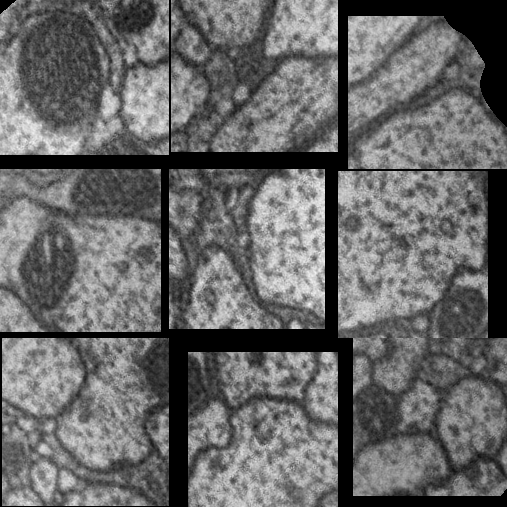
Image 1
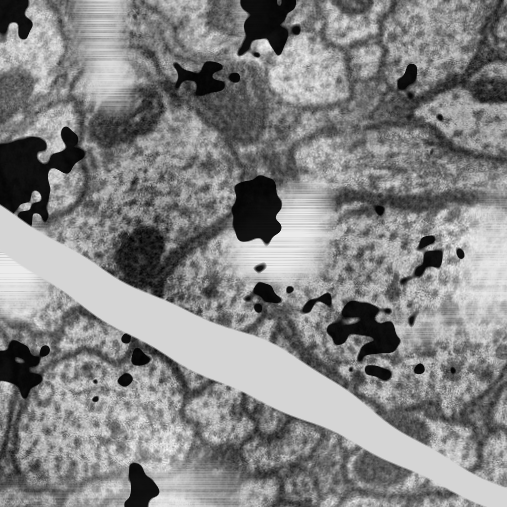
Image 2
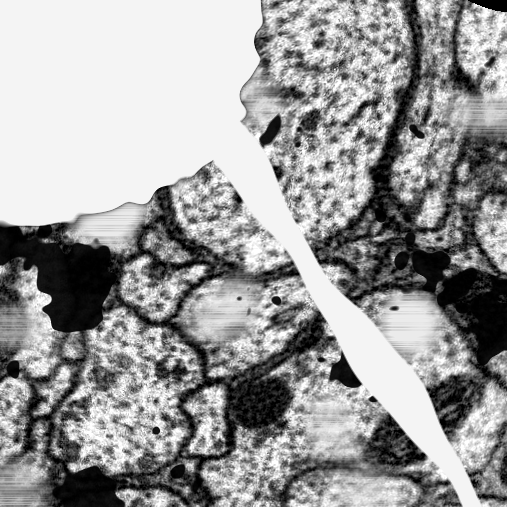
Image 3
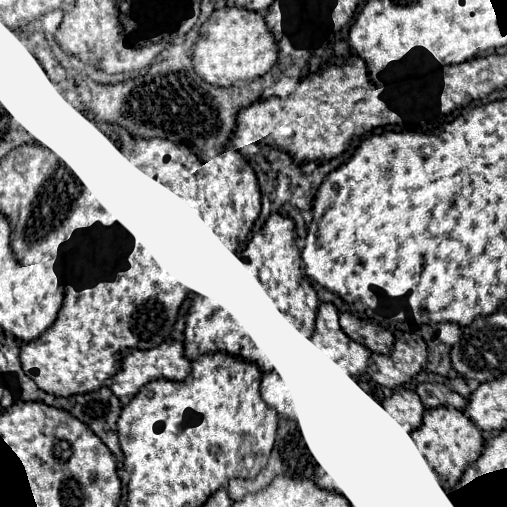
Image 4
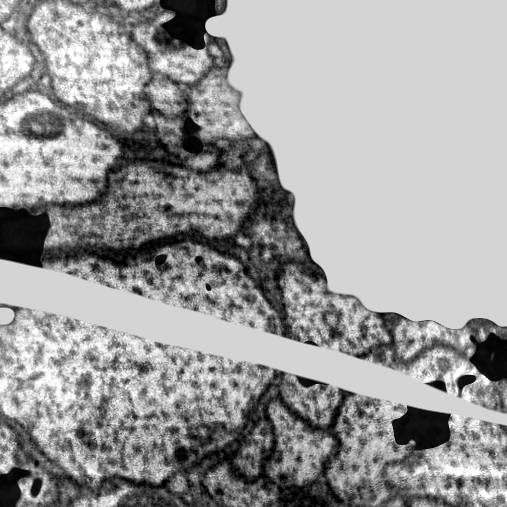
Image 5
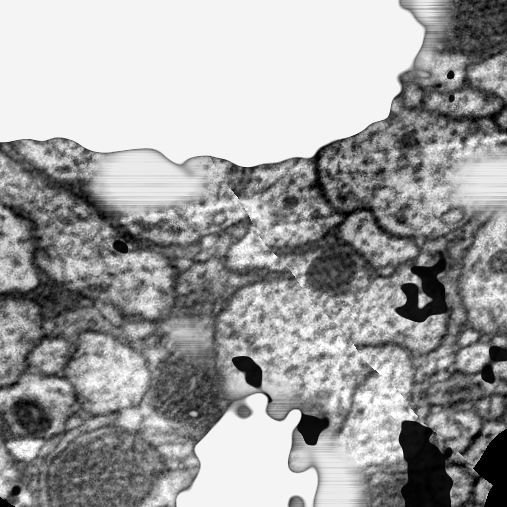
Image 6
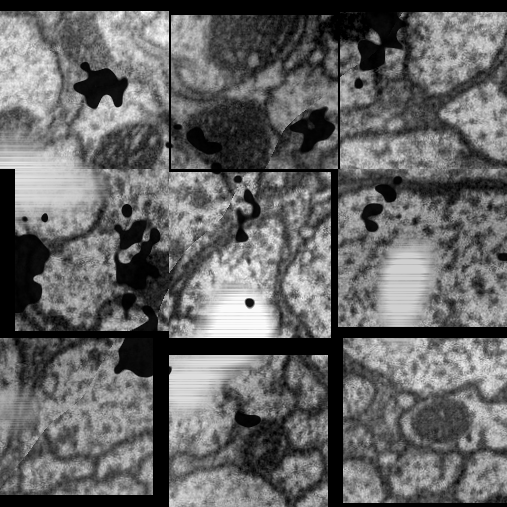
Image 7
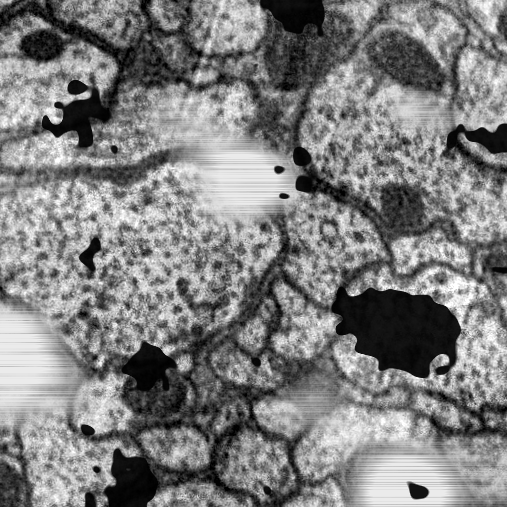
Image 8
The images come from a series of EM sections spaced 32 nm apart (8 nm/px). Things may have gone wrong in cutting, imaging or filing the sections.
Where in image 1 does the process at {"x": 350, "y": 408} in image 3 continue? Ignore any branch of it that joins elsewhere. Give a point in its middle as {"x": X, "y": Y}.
{"x": 112, "y": 288}

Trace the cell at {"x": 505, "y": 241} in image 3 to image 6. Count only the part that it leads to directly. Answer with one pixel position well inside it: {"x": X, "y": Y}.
{"x": 108, "y": 374}

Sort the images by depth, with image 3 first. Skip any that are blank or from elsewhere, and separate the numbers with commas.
3, 1, 7, 2, 6, 5, 8, 4

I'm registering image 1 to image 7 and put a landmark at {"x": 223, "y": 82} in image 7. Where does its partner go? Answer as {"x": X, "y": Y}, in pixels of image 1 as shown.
{"x": 77, "y": 142}

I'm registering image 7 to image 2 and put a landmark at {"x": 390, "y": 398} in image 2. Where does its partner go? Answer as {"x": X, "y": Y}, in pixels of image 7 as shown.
{"x": 425, "y": 385}

